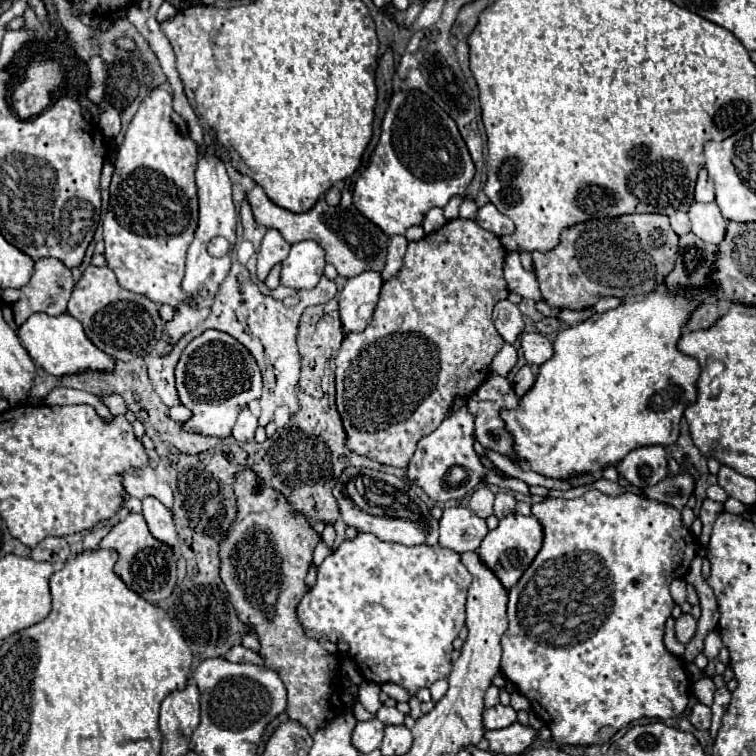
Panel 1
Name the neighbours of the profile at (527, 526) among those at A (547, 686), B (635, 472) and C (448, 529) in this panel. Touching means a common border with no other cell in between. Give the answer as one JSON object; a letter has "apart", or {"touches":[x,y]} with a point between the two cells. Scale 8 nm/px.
{"A":{"touches":[536,554]},"B":"apart","C":{"touches":[482,540]}}

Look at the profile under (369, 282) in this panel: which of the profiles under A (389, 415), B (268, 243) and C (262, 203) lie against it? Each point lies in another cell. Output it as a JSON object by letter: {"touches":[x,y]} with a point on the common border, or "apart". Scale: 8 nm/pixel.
{"A":{"touches":[372,314]},"B":"apart","C":{"touches":[363,271]}}

